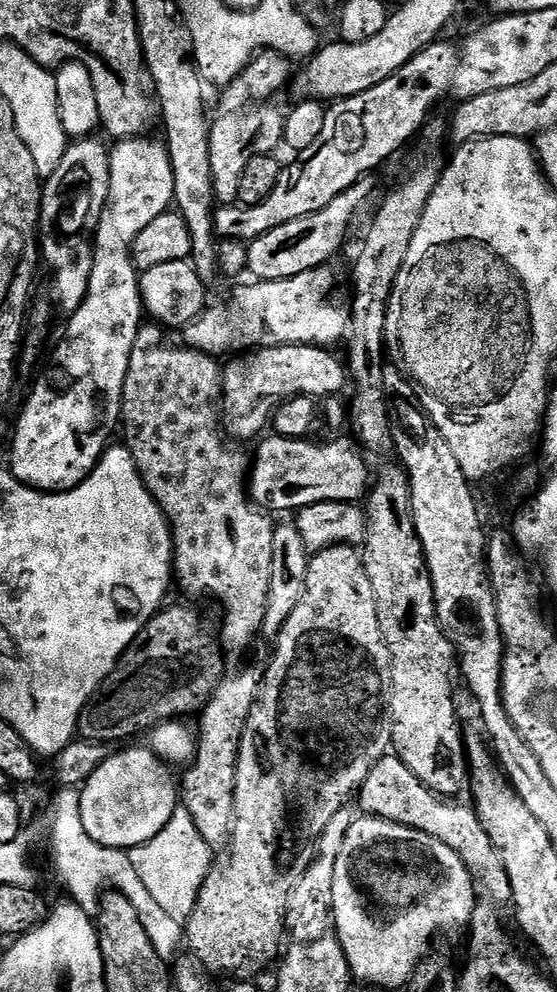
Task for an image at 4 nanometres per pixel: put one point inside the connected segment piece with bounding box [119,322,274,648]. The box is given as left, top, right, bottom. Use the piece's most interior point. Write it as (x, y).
(221, 541)

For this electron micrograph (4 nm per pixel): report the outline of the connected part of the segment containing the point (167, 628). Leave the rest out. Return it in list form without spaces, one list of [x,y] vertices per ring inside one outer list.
[[[167,608],[157,611],[145,624],[130,647],[120,655],[111,672],[105,676],[95,694],[88,699],[78,725],[79,735],[83,739],[97,742],[124,740],[135,732],[145,733],[156,725],[163,724],[165,720],[188,718],[184,716],[191,712],[192,715],[199,713],[208,697],[220,685],[222,671],[220,672],[220,656],[216,653],[217,641],[208,637],[203,618],[192,608]]]

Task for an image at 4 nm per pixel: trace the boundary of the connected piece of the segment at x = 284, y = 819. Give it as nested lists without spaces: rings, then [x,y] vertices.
[[[333,544],[330,548],[321,548],[315,553],[308,561],[308,569],[306,570],[304,589],[302,589],[300,596],[296,600],[296,605],[293,608],[293,612],[290,614],[288,621],[282,626],[279,636],[274,640],[276,645],[276,653],[272,656],[272,661],[268,664],[268,669],[265,670],[264,676],[262,672],[262,679],[259,681],[256,690],[256,700],[252,703],[252,709],[248,712],[248,717],[244,723],[244,733],[240,738],[240,749],[236,755],[236,781],[234,782],[234,790],[232,791],[232,827],[228,830],[228,839],[226,841],[226,847],[224,853],[217,855],[211,862],[211,867],[207,870],[207,876],[202,882],[202,890],[198,894],[196,899],[196,908],[190,914],[190,918],[186,921],[186,948],[187,951],[196,959],[196,961],[202,965],[203,968],[207,968],[209,973],[217,974],[216,972],[240,972],[243,968],[264,968],[272,959],[275,961],[277,957],[281,955],[282,947],[280,948],[280,939],[285,939],[285,912],[287,910],[287,902],[290,898],[291,891],[294,890],[295,884],[306,873],[307,868],[310,866],[312,850],[316,844],[316,840],[319,838],[321,832],[326,826],[328,819],[333,817],[340,808],[345,807],[349,803],[348,799],[353,799],[354,793],[359,789],[361,782],[366,778],[366,774],[370,772],[376,761],[380,759],[382,755],[382,749],[380,749],[380,732],[385,731],[386,728],[386,705],[384,702],[384,686],[385,679],[378,667],[377,653],[381,651],[380,647],[380,631],[378,630],[378,620],[376,618],[376,611],[374,610],[374,594],[370,590],[370,578],[366,578],[366,570],[364,569],[364,561],[361,553],[357,551],[355,547],[347,544]]]

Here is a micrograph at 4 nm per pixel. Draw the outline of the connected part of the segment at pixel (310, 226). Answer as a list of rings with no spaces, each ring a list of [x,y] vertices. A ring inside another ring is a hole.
[[[368,178],[360,179],[354,186],[338,194],[334,202],[322,206],[322,210],[306,214],[302,218],[294,218],[294,222],[286,222],[251,241],[248,244],[247,271],[252,271],[256,280],[281,280],[306,274],[306,270],[325,267],[329,263],[328,259],[343,246],[352,219],[367,202],[368,195],[372,192],[370,181]]]

